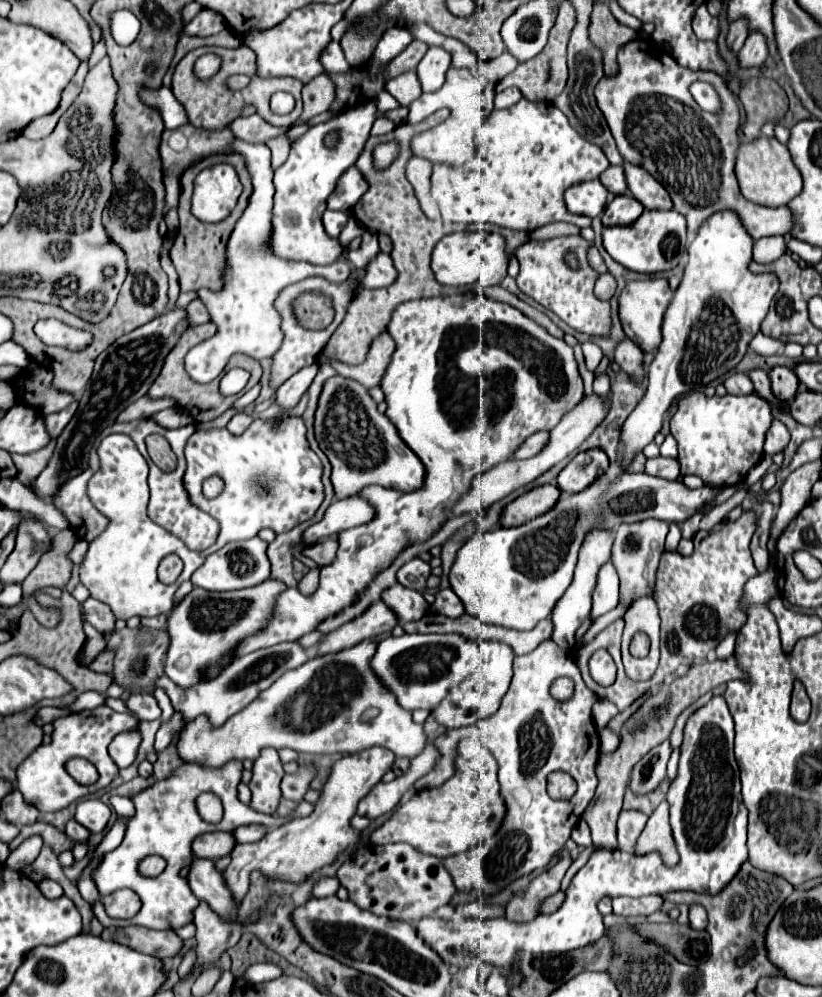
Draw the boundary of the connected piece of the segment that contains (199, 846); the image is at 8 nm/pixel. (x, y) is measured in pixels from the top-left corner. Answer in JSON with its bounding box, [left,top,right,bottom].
[192,832,236,860]

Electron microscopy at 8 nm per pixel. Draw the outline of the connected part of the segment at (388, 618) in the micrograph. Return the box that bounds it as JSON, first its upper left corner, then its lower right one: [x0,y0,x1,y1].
[318,602,398,656]

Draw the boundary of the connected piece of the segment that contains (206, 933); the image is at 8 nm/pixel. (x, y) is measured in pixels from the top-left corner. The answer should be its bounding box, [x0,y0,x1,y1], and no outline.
[194,902,244,966]

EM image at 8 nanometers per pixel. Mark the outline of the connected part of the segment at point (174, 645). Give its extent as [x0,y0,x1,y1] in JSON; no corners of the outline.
[164,578,286,688]

